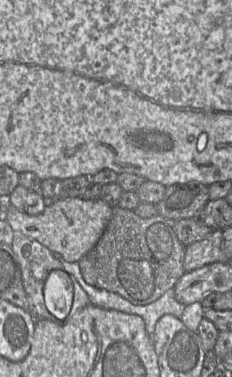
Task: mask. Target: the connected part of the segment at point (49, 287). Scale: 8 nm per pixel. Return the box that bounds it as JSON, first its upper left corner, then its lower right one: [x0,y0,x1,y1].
[43,270,74,320]

